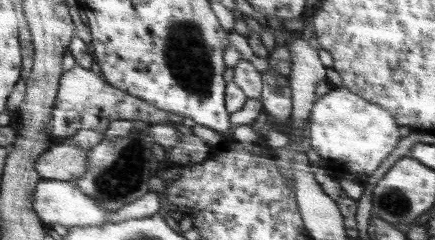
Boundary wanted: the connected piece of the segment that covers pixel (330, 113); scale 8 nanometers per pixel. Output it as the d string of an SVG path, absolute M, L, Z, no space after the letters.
M342 83L331 85L327 94L316 98L309 114L309 123L311 149L320 154L320 160L326 162L326 168L322 170L336 182L355 180L365 186L360 170L370 176L400 142L398 123L393 113L358 96Z

